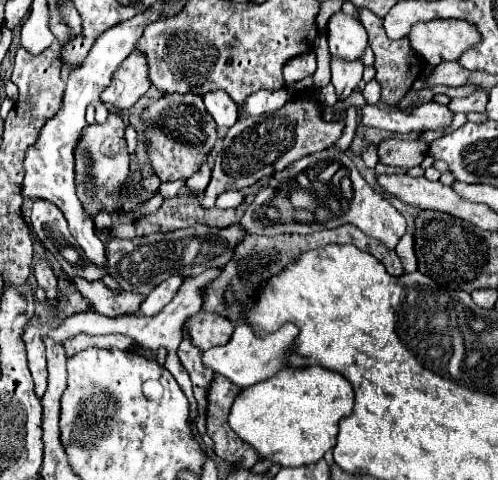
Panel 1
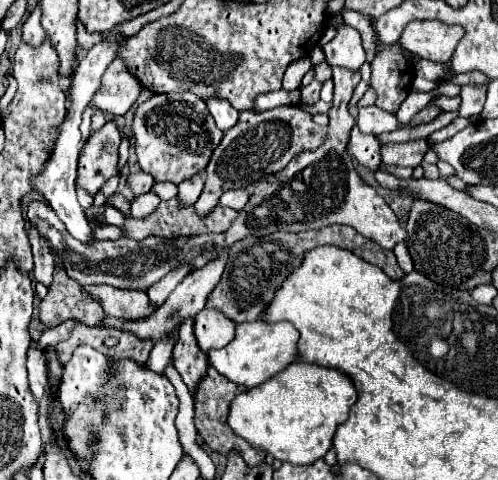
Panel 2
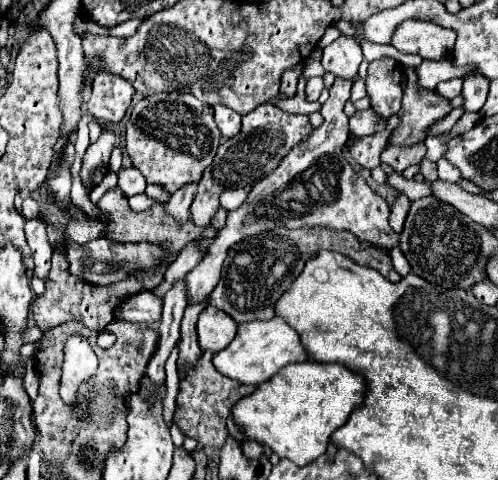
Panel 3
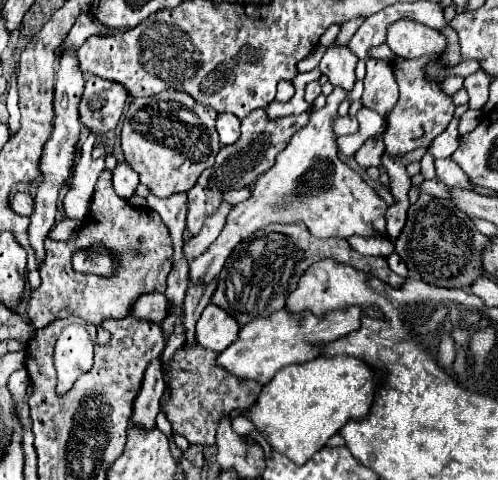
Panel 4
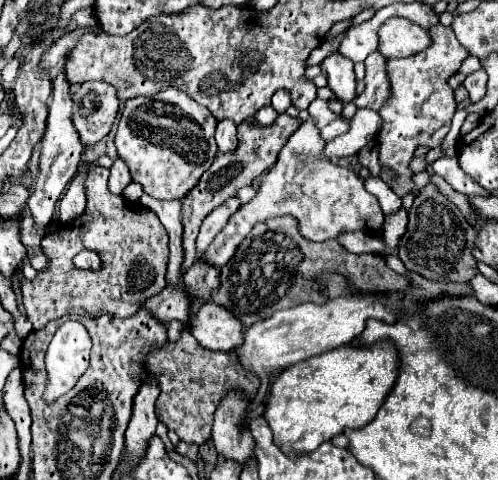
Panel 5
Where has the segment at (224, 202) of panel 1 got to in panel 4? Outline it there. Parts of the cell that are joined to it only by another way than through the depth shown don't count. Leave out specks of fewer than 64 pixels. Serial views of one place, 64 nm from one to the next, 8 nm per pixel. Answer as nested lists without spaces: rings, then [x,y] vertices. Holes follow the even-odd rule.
[[[244,188],[244,190],[230,190],[230,192],[226,192],[226,194],[222,196],[222,200],[228,202],[228,204],[232,204],[232,206],[236,206],[238,202],[244,202],[248,194],[250,194],[248,188]]]

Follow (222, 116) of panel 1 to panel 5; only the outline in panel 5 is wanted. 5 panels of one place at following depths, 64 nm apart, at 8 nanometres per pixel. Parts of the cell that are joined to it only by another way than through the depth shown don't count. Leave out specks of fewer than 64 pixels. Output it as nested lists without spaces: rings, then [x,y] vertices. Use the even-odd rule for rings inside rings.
[[[220,120],[216,126],[216,144],[220,152],[230,152],[236,148],[238,138],[236,138],[236,124],[232,120]]]

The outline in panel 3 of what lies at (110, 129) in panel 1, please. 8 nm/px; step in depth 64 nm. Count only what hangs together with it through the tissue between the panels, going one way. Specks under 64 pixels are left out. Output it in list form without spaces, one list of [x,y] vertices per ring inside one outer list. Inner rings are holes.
[[[104,130],[102,136],[88,146],[84,158],[82,158],[82,170],[80,170],[80,178],[84,182],[86,188],[94,188],[92,176],[96,168],[108,168],[110,162],[110,154],[116,146],[116,134],[112,130]]]

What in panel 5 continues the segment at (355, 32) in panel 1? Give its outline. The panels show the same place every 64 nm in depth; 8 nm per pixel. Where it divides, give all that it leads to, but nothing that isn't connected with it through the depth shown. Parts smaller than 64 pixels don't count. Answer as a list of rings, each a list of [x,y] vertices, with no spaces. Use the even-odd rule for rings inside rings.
[[[332,52],[320,64],[322,74],[328,78],[328,86],[336,94],[338,100],[350,102],[356,98],[356,78],[354,78],[354,62],[340,52]]]

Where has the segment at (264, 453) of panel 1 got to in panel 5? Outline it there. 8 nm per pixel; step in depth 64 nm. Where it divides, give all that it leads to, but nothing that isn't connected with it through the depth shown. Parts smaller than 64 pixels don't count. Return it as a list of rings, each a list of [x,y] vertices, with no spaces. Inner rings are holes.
[[[344,344],[286,368],[270,386],[262,418],[268,422],[276,444],[290,458],[298,458],[332,440],[336,434],[342,434],[346,428],[368,424],[390,392],[396,376],[398,356],[392,344],[374,344],[370,348]]]

